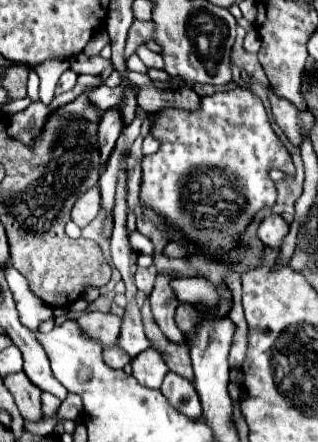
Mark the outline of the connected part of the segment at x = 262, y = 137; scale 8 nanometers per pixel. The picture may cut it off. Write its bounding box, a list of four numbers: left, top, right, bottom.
[141,86,295,250]

